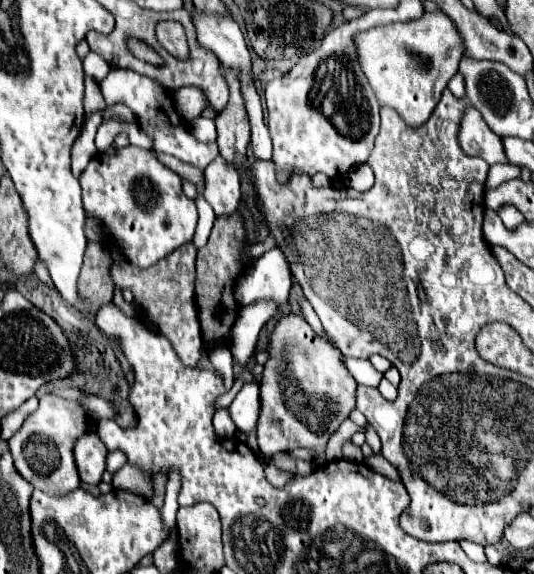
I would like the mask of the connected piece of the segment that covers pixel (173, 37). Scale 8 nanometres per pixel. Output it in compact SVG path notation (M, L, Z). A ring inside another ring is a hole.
M161 21L155 27L157 41L161 43L163 49L167 49L175 59L187 59L189 57L189 45L185 39L185 29L181 23L173 21Z

